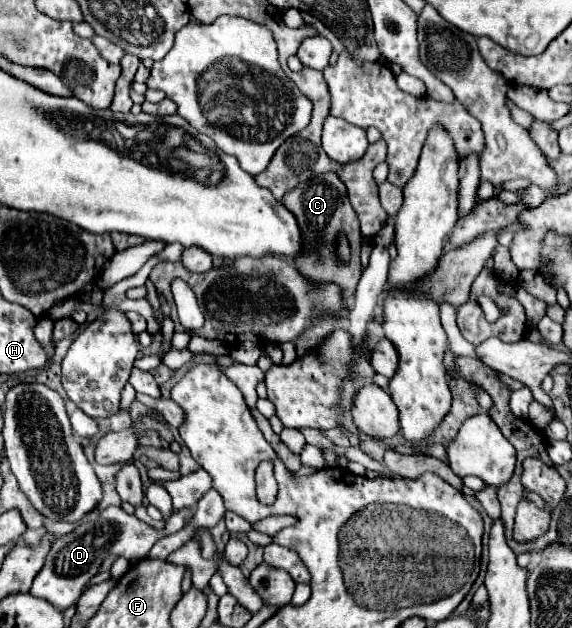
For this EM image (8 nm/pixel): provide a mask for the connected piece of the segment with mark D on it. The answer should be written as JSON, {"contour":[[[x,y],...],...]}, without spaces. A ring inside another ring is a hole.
{"contour":[[[108,507],[104,511],[94,511],[72,533],[58,537],[54,541],[42,571],[36,575],[32,583],[30,593],[34,597],[50,601],[58,609],[72,607],[80,599],[82,587],[98,573],[98,567],[104,561],[104,557],[122,555],[128,561],[144,559],[160,537],[164,537],[164,531],[158,531],[142,523],[138,517],[124,513],[122,507]]]}

